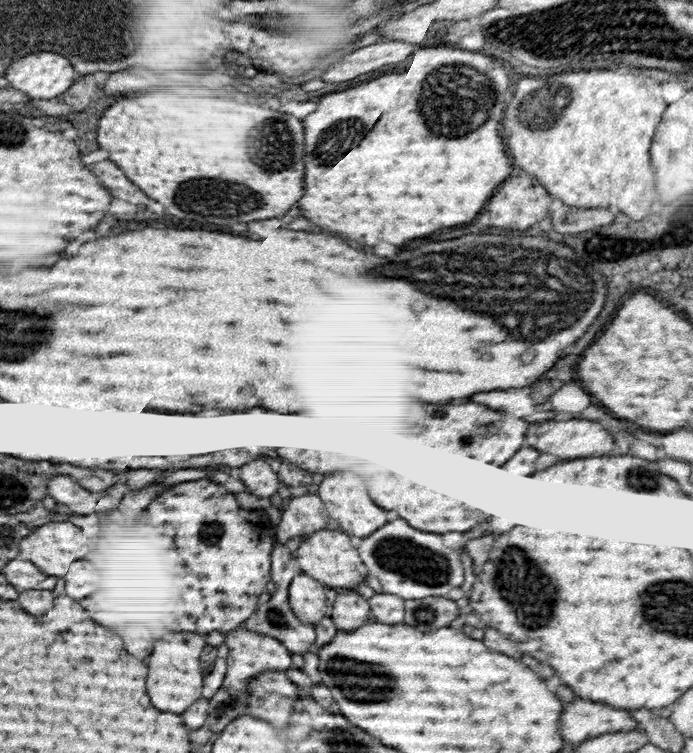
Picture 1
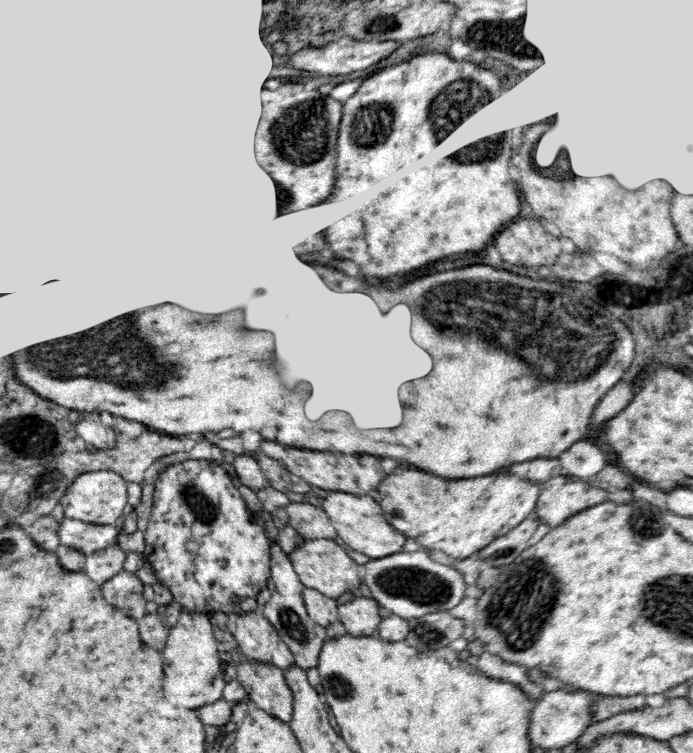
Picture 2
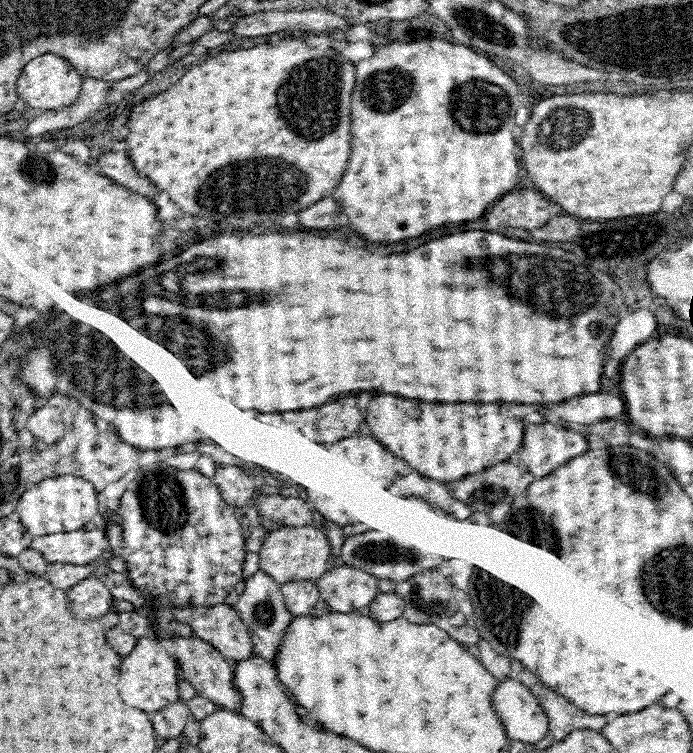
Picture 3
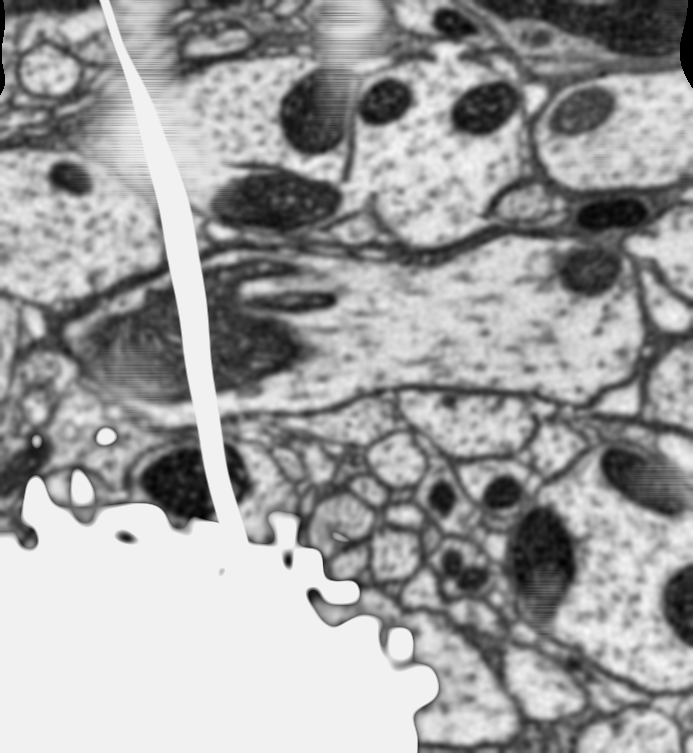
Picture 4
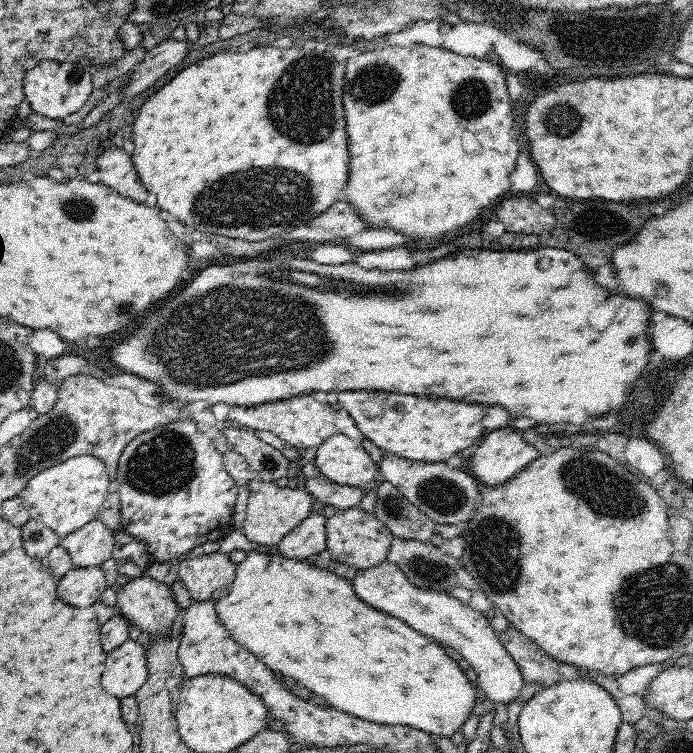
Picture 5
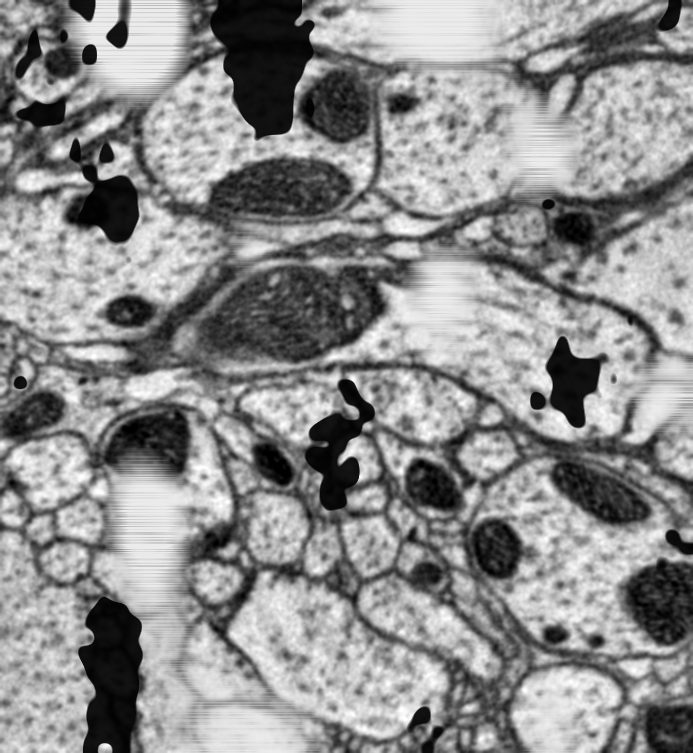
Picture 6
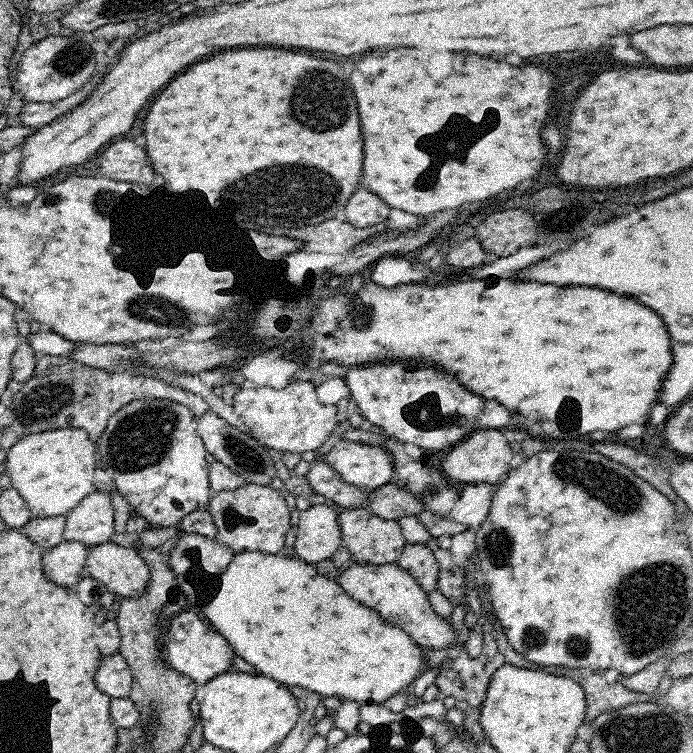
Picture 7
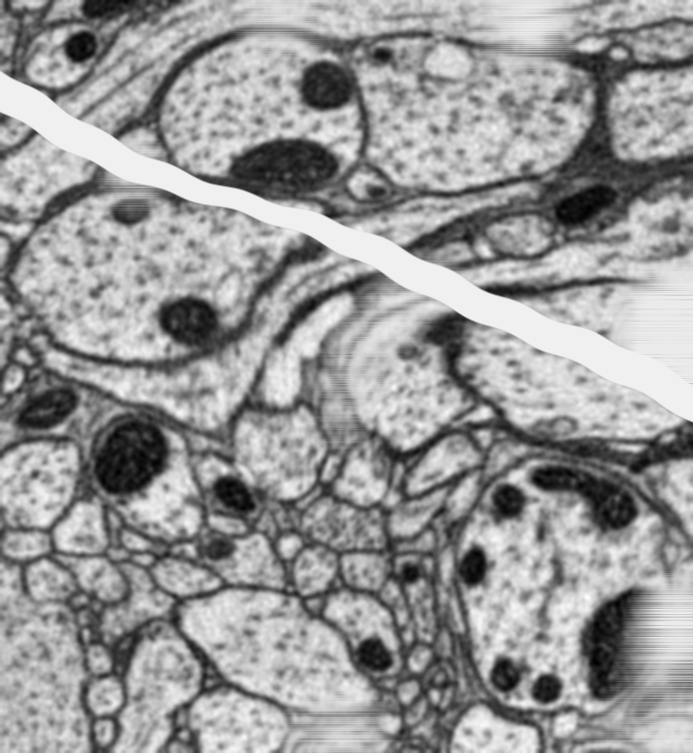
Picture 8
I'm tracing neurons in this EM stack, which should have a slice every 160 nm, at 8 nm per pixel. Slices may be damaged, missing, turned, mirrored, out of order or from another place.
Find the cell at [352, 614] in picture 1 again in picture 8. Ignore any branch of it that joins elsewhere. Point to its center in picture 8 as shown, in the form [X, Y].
[364, 572]

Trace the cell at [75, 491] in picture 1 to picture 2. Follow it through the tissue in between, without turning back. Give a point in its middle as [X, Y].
[93, 430]

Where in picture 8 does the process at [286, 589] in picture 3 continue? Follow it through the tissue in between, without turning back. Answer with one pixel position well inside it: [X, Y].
[316, 570]

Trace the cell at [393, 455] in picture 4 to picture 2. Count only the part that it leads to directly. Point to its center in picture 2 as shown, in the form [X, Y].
[360, 523]

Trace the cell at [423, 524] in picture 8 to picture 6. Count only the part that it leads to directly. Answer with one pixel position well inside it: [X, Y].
[374, 498]

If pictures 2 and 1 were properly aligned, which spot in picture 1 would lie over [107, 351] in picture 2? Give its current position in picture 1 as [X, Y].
[72, 330]

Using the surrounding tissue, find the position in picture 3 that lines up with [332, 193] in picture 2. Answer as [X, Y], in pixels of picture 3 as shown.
[337, 172]

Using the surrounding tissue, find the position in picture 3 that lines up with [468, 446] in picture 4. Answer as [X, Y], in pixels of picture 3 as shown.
[435, 451]

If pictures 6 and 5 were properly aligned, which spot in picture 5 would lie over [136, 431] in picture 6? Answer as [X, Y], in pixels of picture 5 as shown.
[144, 440]

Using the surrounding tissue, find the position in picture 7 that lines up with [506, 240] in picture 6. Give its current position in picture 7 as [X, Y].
[497, 243]

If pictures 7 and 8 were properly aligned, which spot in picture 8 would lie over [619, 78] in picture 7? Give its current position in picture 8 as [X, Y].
[635, 77]

